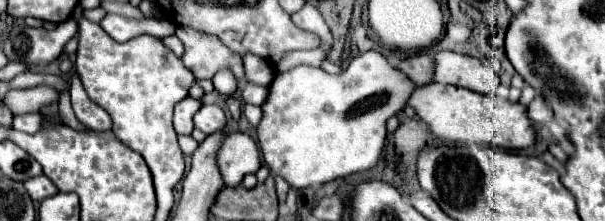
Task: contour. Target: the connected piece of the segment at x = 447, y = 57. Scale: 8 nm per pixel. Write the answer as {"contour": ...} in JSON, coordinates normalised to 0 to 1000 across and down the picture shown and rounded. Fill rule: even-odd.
{"contour":[[[755,235],[716,244],[716,371],[775,398],[795,425],[818,425],[825,344],[802,308],[788,262]]]}

